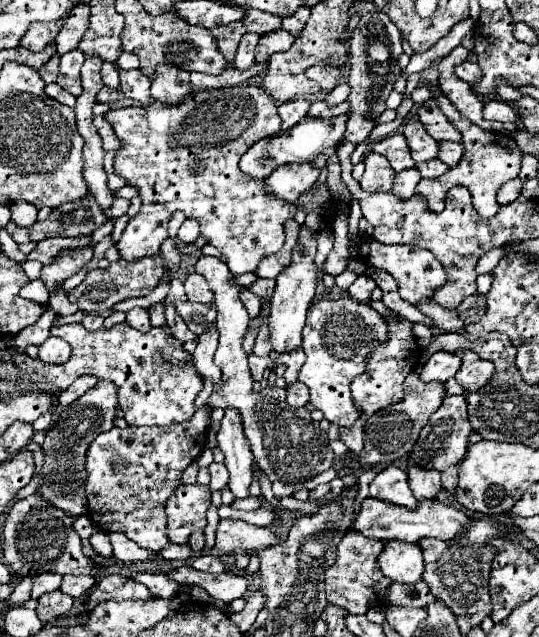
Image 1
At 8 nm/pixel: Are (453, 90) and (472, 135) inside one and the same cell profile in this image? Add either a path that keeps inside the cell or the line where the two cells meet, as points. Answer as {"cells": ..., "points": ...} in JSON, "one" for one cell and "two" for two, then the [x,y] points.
{"cells":"two","points":[[438,85],[443,95],[455,106],[455,109],[463,117],[471,121],[471,123],[474,123],[481,129],[493,131],[493,133],[505,131]]}

